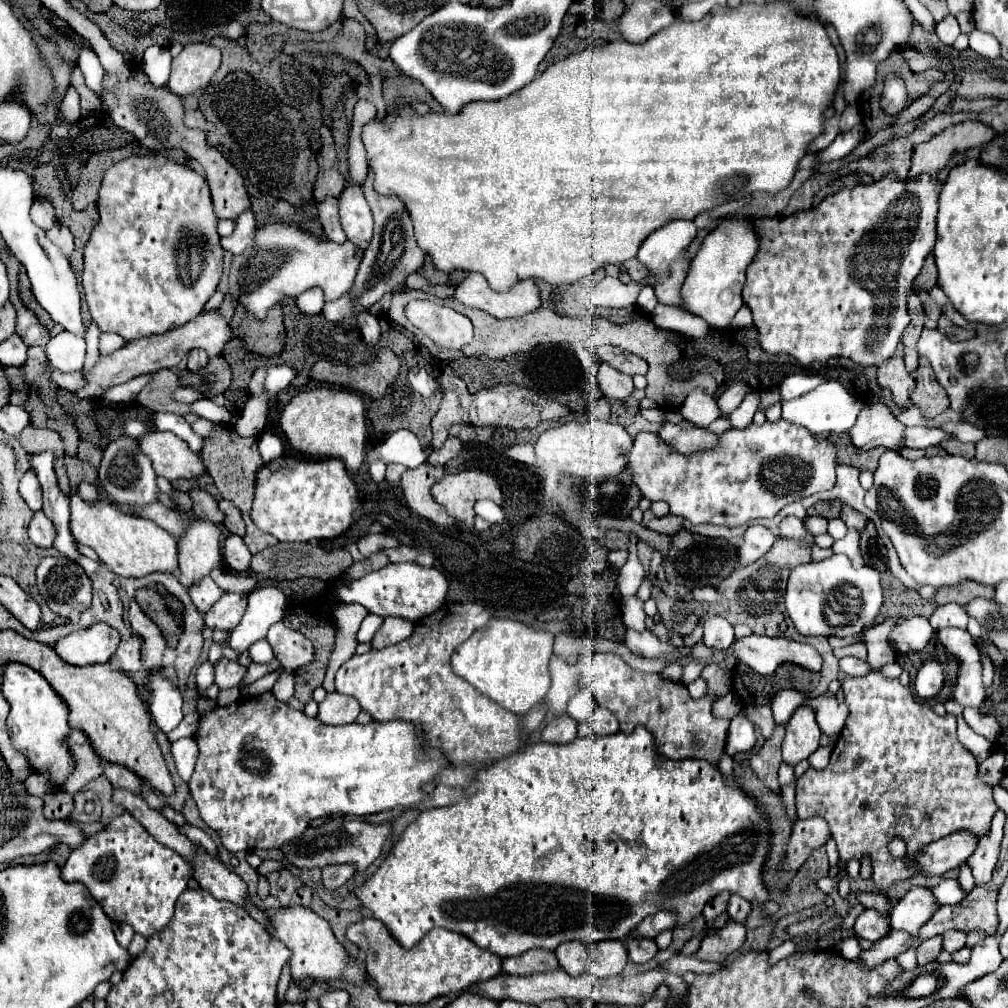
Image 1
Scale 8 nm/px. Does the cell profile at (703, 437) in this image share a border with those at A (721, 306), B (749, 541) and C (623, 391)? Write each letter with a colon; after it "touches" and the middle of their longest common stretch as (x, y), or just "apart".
A: apart
B: apart
C: apart

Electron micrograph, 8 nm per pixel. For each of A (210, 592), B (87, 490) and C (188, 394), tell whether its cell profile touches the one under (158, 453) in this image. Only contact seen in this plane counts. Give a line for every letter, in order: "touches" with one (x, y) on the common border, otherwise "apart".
A: apart
B: apart
C: apart

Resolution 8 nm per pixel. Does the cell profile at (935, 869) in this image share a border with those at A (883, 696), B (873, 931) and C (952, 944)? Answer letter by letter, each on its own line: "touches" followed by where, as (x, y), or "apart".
A: touches (945, 836)
B: apart
C: apart

